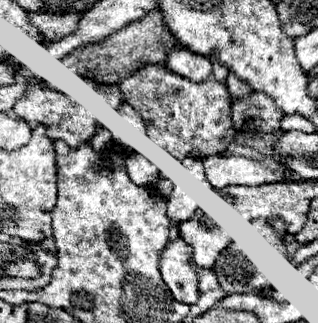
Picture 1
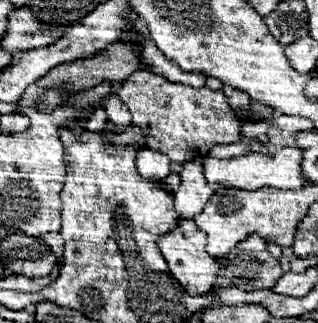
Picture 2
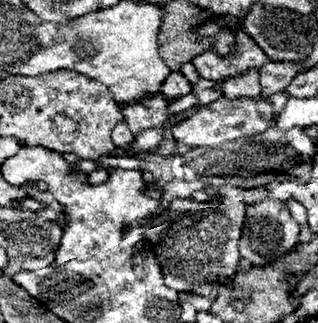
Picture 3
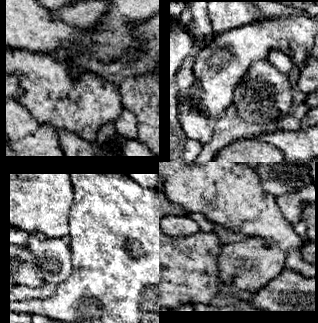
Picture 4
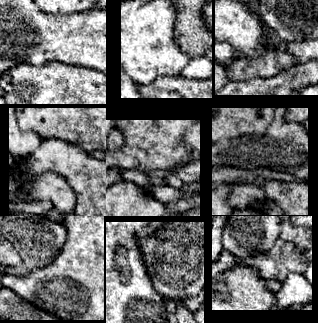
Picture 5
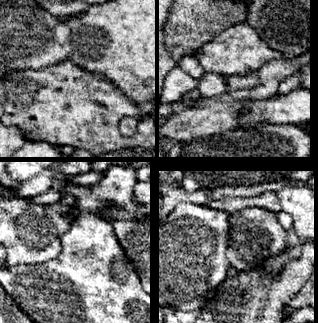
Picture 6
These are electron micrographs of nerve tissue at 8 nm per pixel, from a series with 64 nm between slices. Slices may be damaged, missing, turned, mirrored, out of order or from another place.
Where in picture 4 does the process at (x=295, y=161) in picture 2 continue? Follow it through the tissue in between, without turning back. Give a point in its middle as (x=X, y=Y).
(x=225, y=14)

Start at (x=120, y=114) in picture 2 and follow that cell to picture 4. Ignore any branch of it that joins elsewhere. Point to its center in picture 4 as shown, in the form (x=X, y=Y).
(x=126, y=124)

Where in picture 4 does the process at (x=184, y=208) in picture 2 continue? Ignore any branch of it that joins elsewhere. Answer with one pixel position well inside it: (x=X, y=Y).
(x=201, y=27)

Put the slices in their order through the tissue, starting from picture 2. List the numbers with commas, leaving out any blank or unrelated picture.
2, 1, 4, 5, 3, 6

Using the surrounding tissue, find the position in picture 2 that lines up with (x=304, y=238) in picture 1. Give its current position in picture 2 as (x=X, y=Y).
(x=300, y=248)

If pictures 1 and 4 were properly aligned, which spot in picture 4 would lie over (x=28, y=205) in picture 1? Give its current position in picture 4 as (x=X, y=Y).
(x=47, y=202)

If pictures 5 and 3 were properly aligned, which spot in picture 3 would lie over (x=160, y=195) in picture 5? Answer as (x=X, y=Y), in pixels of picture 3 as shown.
(x=163, y=186)

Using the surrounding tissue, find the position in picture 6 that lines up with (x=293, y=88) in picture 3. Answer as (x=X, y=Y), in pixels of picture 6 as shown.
(x=295, y=80)

